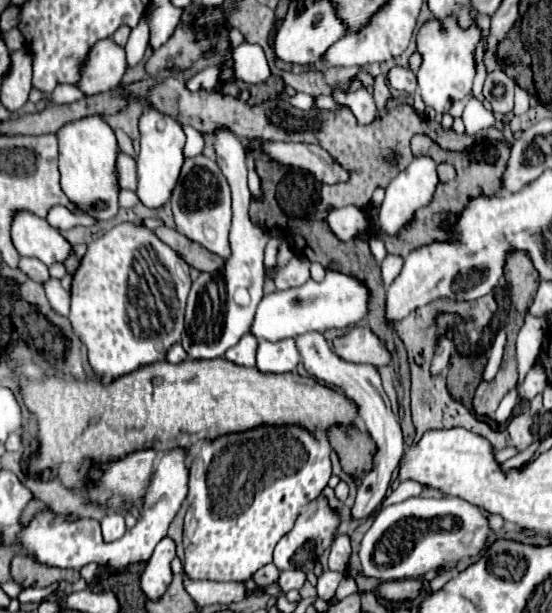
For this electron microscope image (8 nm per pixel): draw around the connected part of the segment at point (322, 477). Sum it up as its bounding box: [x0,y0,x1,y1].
[184,426,332,582]

